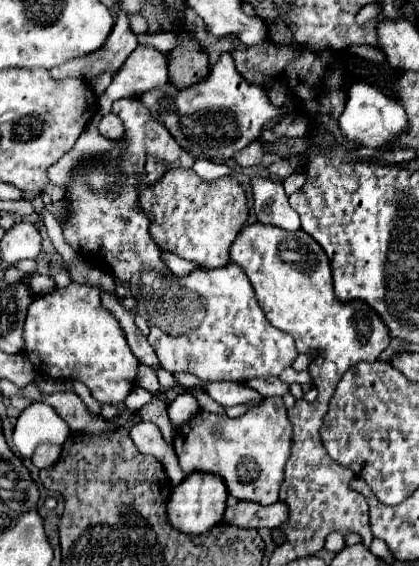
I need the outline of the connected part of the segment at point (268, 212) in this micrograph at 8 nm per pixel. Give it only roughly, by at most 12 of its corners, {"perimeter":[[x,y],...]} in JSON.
{"perimeter":[[254,177],[260,223],[300,229],[282,181]]}

